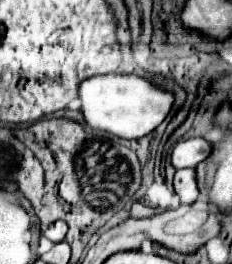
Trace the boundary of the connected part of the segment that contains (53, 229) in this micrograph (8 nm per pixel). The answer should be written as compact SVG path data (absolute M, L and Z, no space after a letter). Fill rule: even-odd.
M63 220L53 222L53 224L43 232L43 236L49 238L51 242L61 242L61 240L65 238L65 234L67 234L67 224L65 224Z

